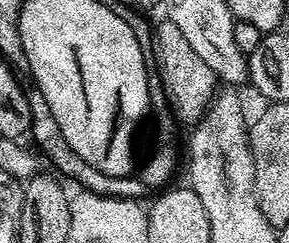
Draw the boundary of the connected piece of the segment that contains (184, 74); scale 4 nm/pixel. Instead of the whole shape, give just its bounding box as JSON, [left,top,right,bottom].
[153,18,219,125]

